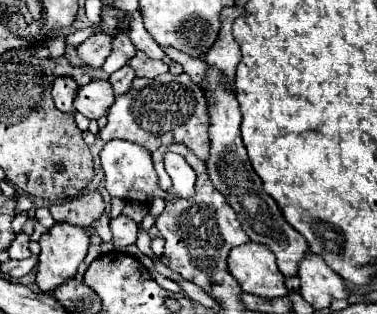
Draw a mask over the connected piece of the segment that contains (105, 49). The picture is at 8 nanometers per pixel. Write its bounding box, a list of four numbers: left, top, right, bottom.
[77,32,113,68]

